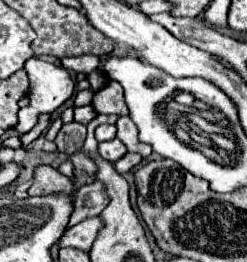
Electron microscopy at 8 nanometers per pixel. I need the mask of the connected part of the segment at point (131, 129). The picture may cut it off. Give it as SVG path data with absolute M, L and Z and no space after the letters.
M120 117L120 119L118 119L118 123L116 123L116 127L118 127L116 137L124 141L124 145L128 147L128 151L140 153L142 157L148 157L148 155L152 153L150 145L146 145L146 143L142 143L142 141L138 141L138 137L136 137L136 135L138 135L138 129L136 129L136 125L132 123L132 119L130 119L130 117Z

